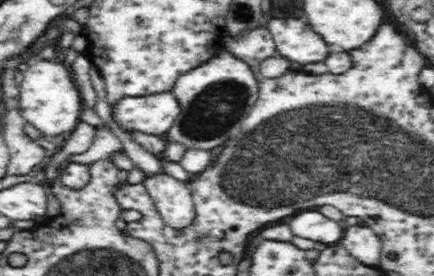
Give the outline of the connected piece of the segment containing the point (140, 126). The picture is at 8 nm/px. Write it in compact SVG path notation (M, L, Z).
M173 90L148 96L124 99L118 108L118 119L128 129L150 135L166 136L182 112L181 100Z

